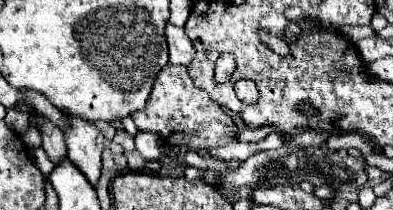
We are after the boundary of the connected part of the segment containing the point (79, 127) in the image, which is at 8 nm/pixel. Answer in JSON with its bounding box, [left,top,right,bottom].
[64,117,104,185]

